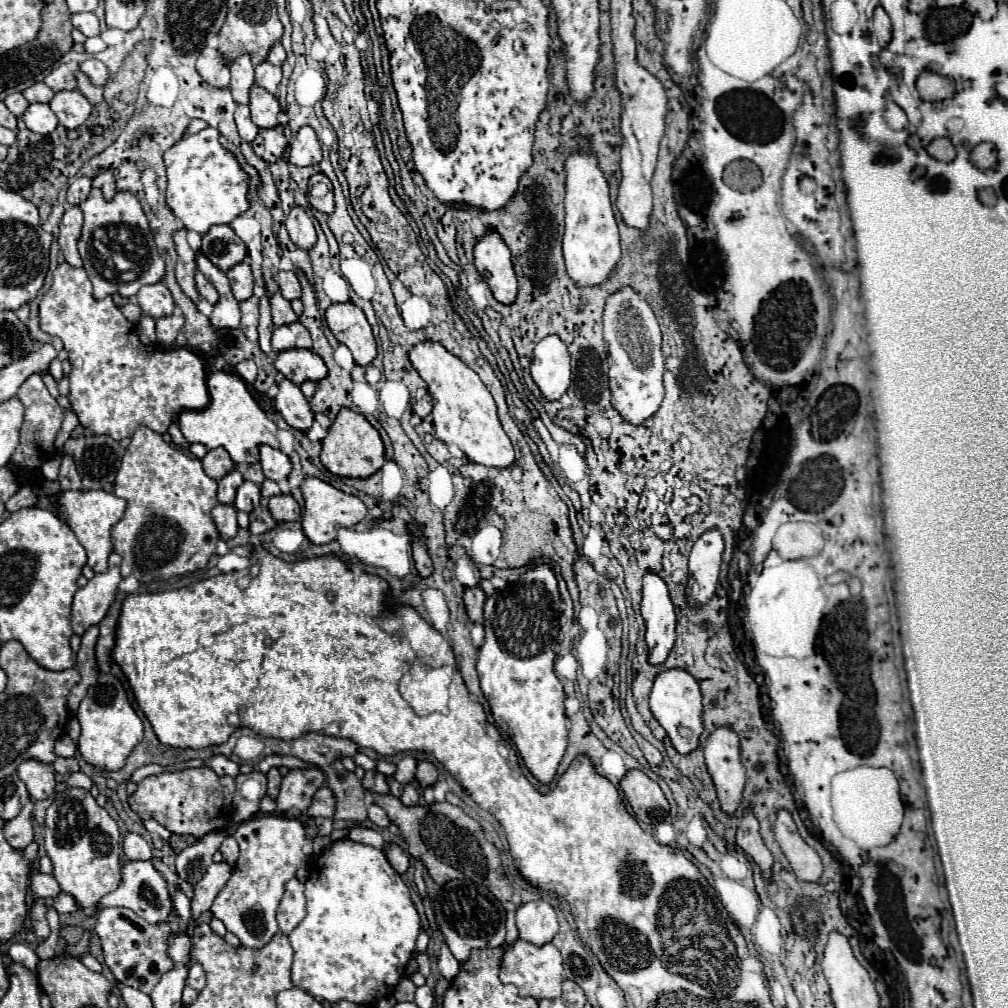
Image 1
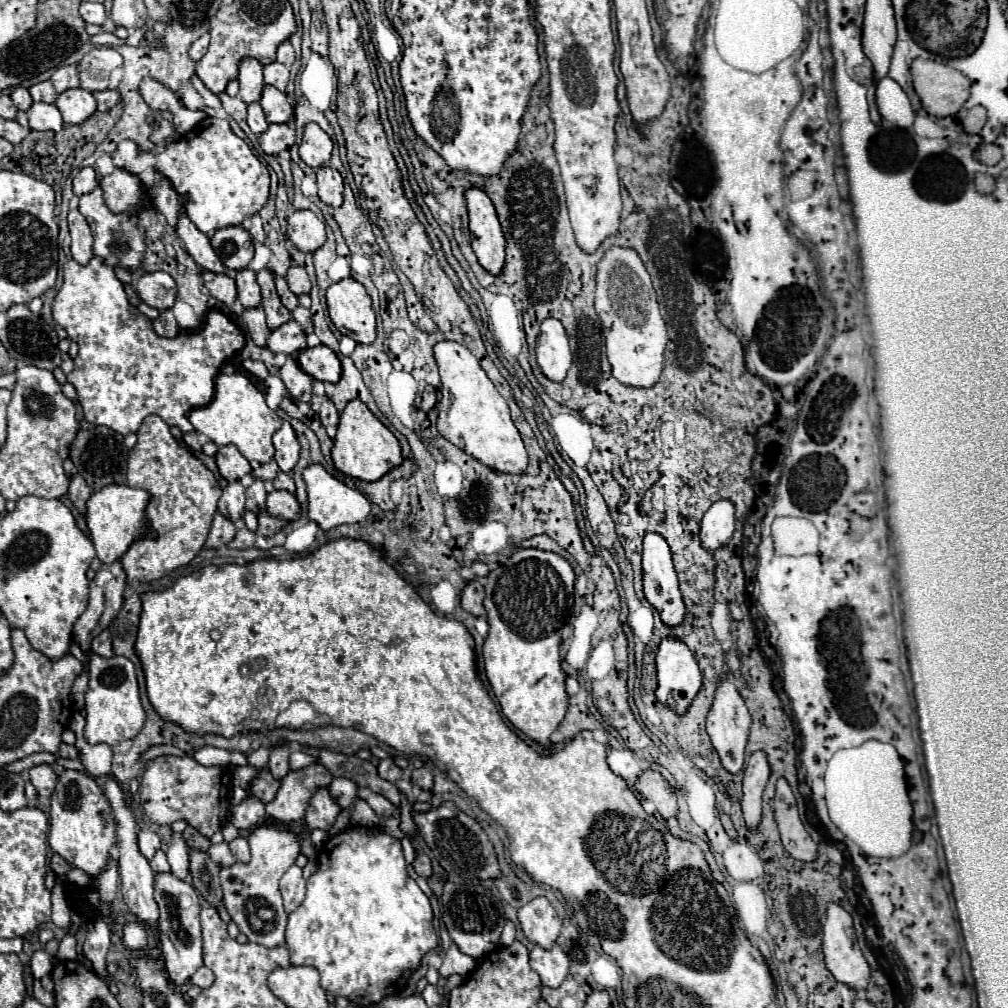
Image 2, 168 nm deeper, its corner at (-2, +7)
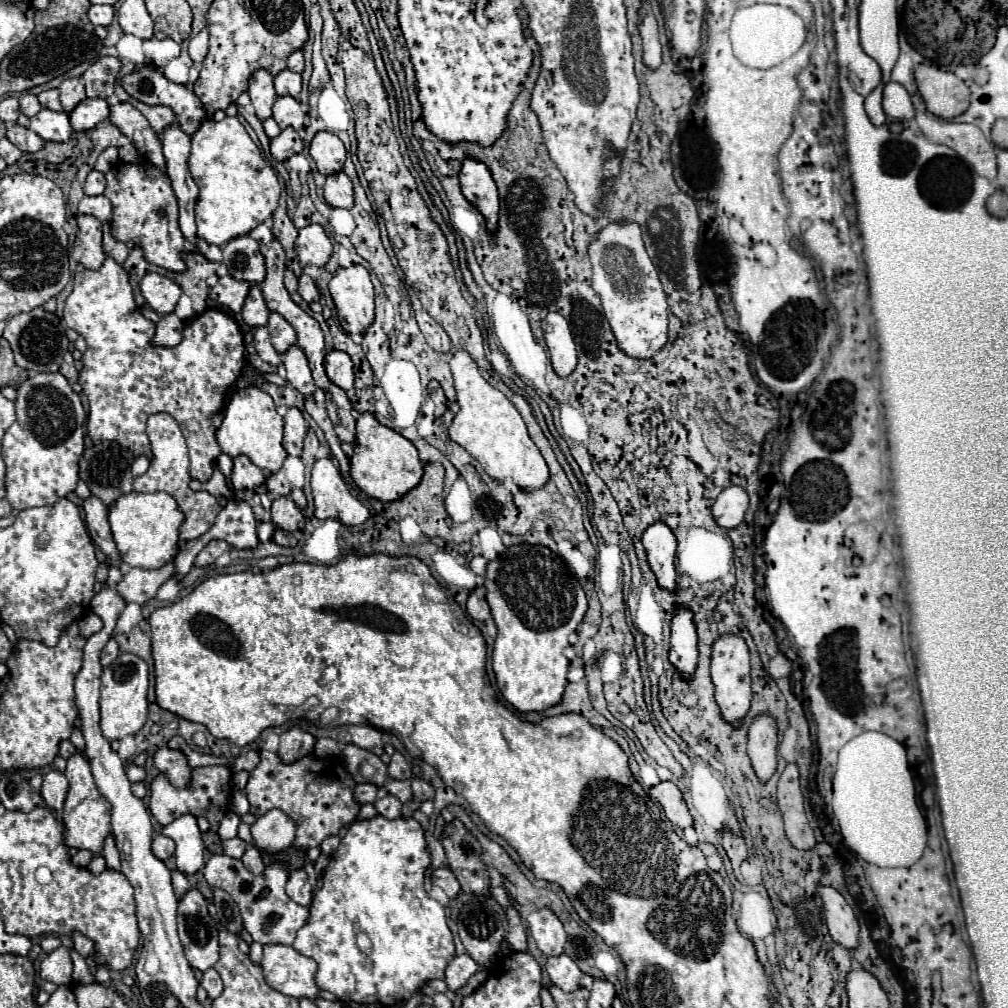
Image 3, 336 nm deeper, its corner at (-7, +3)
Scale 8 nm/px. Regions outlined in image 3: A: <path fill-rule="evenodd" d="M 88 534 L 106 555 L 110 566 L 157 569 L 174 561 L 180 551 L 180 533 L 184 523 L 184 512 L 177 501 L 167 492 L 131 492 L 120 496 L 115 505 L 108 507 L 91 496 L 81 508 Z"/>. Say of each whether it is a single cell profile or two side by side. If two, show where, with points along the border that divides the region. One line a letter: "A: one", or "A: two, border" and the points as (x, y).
A: two, border (108, 507), (107, 521), (114, 544), (119, 552), (119, 560), (123, 565)

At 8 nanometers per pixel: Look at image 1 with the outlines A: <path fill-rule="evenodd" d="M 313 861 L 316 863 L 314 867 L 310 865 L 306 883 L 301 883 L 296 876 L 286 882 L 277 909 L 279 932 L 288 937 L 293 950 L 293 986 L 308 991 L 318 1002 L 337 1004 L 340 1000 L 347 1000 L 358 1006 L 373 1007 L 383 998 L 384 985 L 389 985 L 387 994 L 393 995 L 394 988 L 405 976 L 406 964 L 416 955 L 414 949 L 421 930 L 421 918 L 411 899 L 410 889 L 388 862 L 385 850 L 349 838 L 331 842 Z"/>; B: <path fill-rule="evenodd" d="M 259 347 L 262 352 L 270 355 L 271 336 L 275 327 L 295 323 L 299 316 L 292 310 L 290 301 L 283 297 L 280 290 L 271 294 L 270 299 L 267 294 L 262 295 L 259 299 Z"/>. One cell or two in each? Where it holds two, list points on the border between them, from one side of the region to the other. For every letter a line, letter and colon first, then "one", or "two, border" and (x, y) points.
A: two, border (305, 883), (304, 915), (287, 935)
B: two, border (269, 299), (271, 318), (275, 326)

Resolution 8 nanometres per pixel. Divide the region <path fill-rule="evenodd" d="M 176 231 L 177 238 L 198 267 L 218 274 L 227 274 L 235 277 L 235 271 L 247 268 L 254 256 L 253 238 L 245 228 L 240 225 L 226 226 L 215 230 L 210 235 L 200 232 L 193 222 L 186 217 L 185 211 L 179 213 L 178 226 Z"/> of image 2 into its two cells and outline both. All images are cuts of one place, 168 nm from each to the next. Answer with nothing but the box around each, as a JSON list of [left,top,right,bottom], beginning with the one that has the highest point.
[[175,211,235,277],[209,225,254,271]]

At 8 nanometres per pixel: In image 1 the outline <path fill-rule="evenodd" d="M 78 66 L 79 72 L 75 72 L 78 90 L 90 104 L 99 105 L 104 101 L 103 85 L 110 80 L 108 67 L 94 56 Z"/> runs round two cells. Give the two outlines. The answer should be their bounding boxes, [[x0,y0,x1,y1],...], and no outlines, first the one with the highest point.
[[79,58,110,88],[75,72,104,106]]

